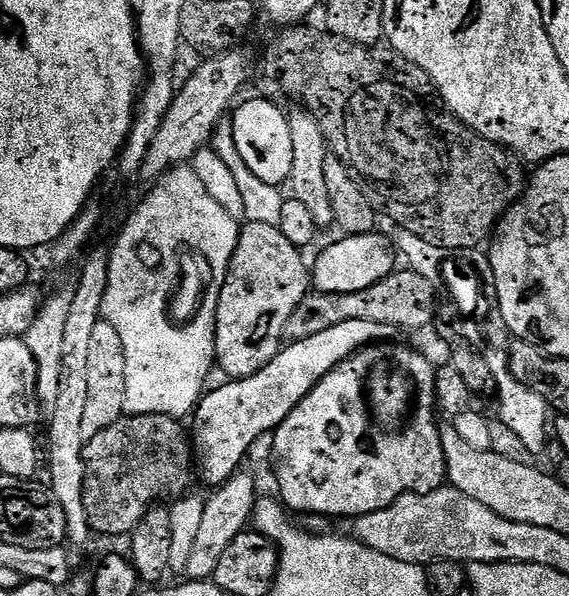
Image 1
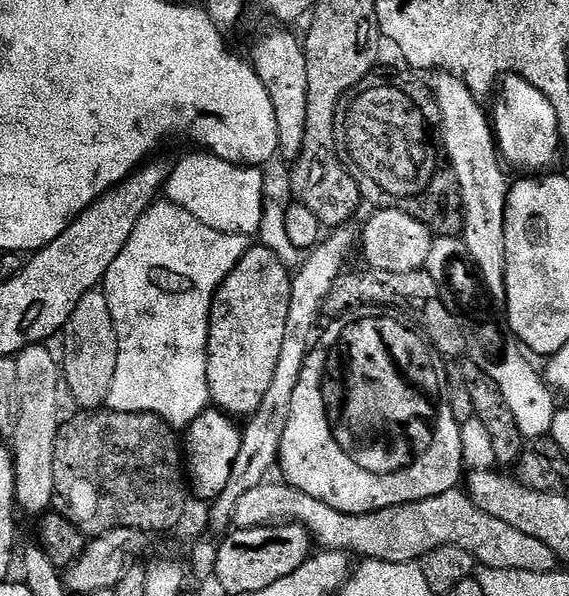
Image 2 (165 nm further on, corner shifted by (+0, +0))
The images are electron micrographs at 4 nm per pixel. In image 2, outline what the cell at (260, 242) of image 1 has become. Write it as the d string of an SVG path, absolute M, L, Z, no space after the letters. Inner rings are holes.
M262 246L249 247L248 252L220 283L212 299L208 323L207 378L211 403L227 415L250 417L260 406L270 387L284 341L286 318L289 317L293 273L280 261L274 250Z

